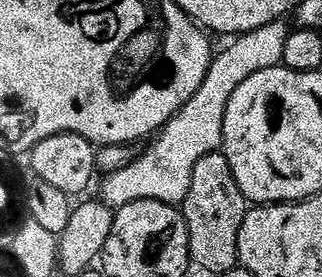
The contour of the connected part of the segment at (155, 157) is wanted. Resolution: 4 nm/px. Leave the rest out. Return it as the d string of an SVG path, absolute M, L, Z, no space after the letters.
M275 20L266 26L258 26L258 30L243 32L231 41L229 48L224 48L212 57L212 65L208 68L202 86L198 86L198 94L174 114L169 124L160 129L158 135L141 151L136 161L130 162L125 169L118 170L103 177L103 203L115 210L130 202L157 200L173 206L183 205L186 194L190 190L190 178L194 178L194 166L206 158L206 154L221 151L224 143L224 123L226 122L226 106L230 106L230 98L234 98L234 90L246 82L254 74L262 70L270 70L283 65L286 54L286 38L290 31L284 20Z

